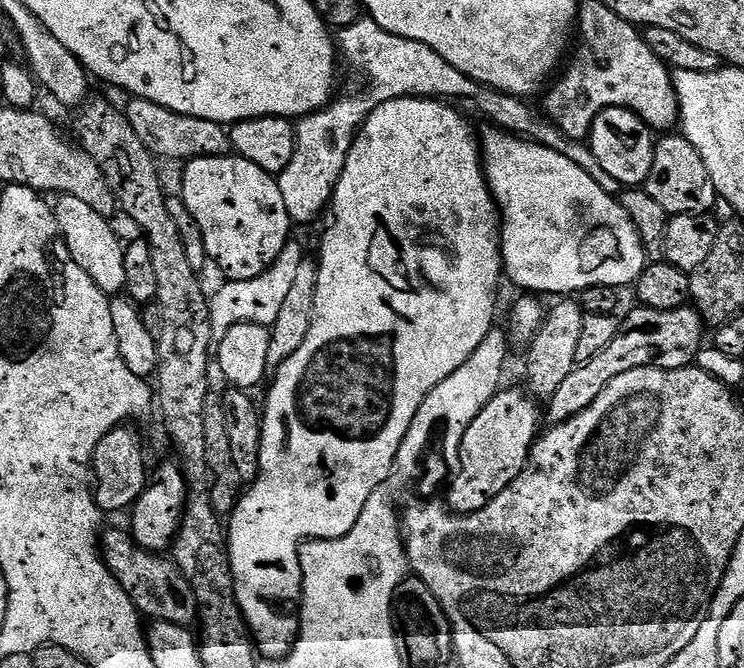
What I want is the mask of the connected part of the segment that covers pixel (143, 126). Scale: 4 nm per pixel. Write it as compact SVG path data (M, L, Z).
M149 100L127 101L126 115L130 126L134 126L134 134L142 138L142 142L157 158L165 156L168 160L187 162L200 156L226 156L232 152L230 132L218 122L210 122L206 118L194 118L186 114L178 114L166 106L158 106Z

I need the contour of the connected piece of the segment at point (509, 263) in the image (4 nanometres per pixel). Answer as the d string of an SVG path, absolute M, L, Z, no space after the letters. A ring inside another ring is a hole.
M488 126L478 143L488 188L502 217L500 255L507 279L509 276L525 293L553 292L556 298L585 292L590 286L624 290L627 284L628 287L635 285L646 267L644 244L640 241L642 233L634 230L634 222L630 222L617 197L606 194L586 170L570 162L570 158L562 158L562 154L550 150L542 142Z

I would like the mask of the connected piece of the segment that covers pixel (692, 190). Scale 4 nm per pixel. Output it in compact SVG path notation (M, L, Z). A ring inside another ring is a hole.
M664 134L655 141L650 174L642 187L654 202L662 205L662 210L666 210L669 217L682 214L709 215L718 199L714 182L710 182L710 170L706 170L706 162L702 162L702 154L690 146L683 134Z

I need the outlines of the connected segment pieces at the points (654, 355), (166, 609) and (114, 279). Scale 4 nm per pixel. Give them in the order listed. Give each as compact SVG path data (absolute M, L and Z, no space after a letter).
M643 306L627 317L621 319L618 334L614 334L614 342L602 350L602 354L590 358L590 362L577 364L573 372L562 381L562 386L551 396L546 404L546 416L552 419L553 425L560 424L571 416L577 416L618 374L626 374L626 370L639 368L661 368L662 370L678 370L696 363L696 355L705 347L704 331L706 325L702 317L691 306L675 308L674 310L654 310Z
M112 528L103 533L102 555L104 563L108 565L110 574L126 590L130 602L134 602L137 612L141 617L149 621L170 622L171 624L182 624L192 626L197 623L198 609L194 590L190 582L176 569L175 563L171 559L155 552L147 552L145 548L136 545L127 531L120 528Z
M61 195L60 201L55 201L54 211L56 221L60 227L60 236L64 239L64 245L70 250L74 262L90 274L90 282L98 286L104 295L116 298L124 292L126 286L126 258L124 257L125 245L120 244L116 232L111 228L109 217L98 214L94 206L86 206L82 198Z

